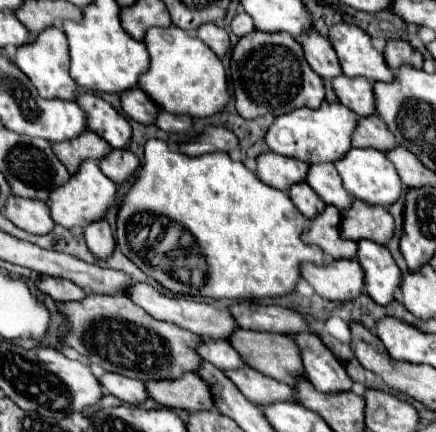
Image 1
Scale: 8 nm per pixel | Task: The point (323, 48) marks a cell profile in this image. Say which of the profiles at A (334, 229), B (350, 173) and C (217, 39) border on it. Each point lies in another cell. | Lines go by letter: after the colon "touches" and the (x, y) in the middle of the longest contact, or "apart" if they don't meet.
A: apart
B: apart
C: apart

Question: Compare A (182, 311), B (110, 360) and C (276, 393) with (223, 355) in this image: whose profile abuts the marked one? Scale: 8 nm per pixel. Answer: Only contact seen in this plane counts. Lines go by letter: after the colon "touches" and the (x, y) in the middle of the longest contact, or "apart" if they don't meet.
A: touches (215, 341)
B: touches (198, 351)
C: touches (235, 369)

